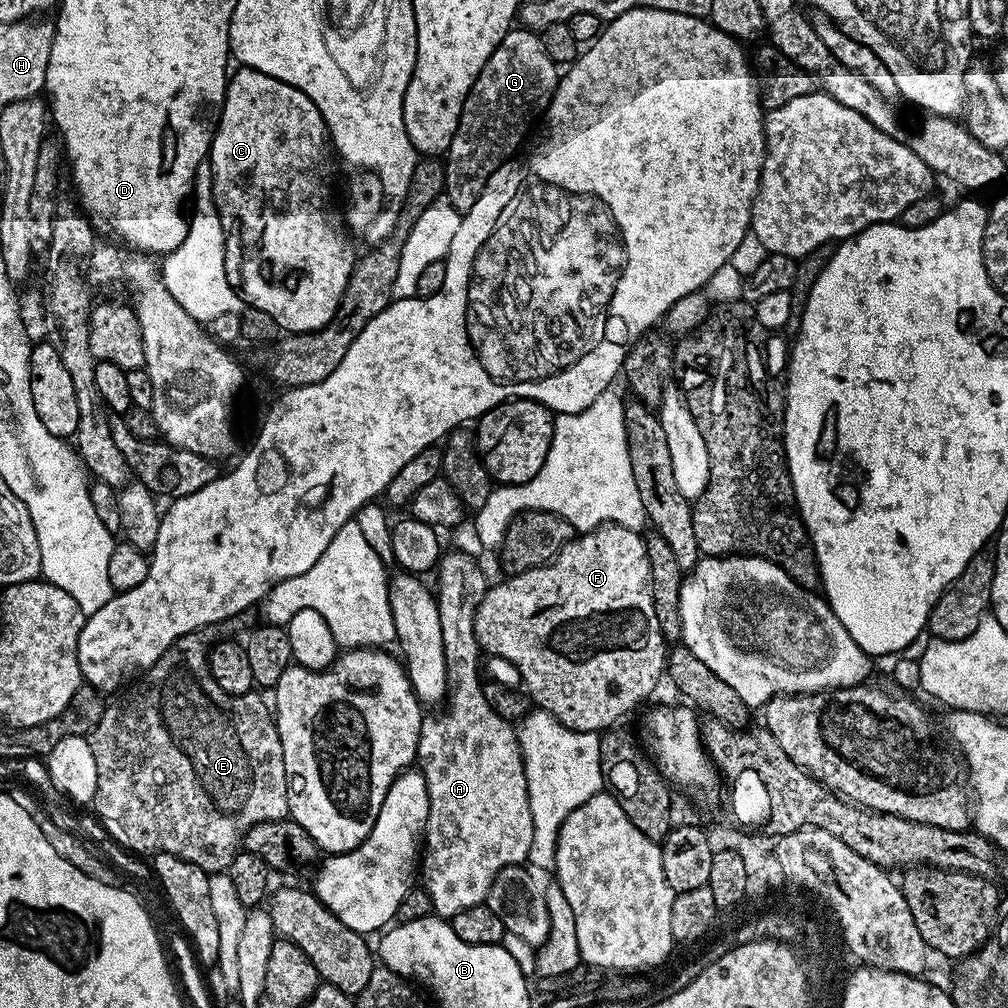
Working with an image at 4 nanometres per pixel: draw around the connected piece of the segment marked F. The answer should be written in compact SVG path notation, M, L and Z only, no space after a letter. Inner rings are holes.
M601 524L593 532L577 535L564 549L552 559L551 564L539 564L537 568L526 570L517 576L504 578L501 584L493 583L482 598L478 610L474 614L474 634L481 649L508 664L513 664L520 671L519 683L523 691L530 697L537 709L548 711L567 727L575 731L603 733L605 730L619 725L620 720L635 704L640 704L656 688L660 676L666 672L666 641L659 629L657 615L654 614L651 586L648 581L647 546L645 537L640 532L624 528L620 524Z

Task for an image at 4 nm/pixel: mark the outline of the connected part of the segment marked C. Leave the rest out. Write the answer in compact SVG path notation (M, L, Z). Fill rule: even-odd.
M240 66L237 69L237 72L233 71L228 77L224 104L220 108L220 119L216 122L216 130L212 133L210 149L212 198L216 201L216 209L220 211L220 221L224 227L224 266L228 269L228 283L233 286L238 285L238 291L245 305L270 314L285 333L317 332L334 318L346 286L352 283L352 267L356 265L358 259L358 252L352 249L353 237L346 227L341 209L332 205L332 192L324 185L324 179L328 176L328 152L330 153L328 128L324 125L318 106L314 106L312 99L302 94L302 90L278 78L270 78L270 74L262 74L253 68Z

